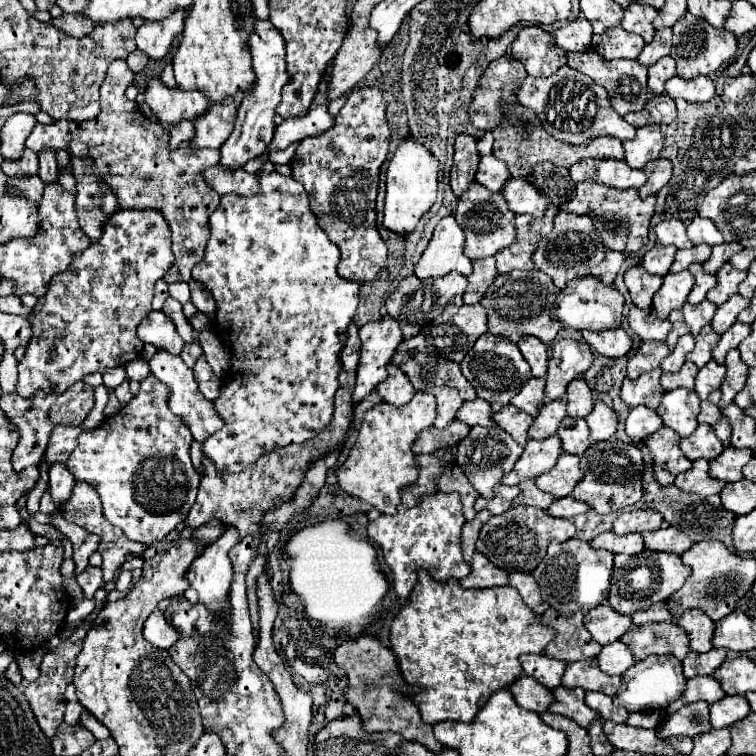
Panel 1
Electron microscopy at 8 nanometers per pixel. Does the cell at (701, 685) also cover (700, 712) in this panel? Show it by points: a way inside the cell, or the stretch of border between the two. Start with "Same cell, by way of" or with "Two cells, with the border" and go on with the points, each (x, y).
Two cells, with the border (666, 715), (676, 712), (676, 710), (686, 706), (686, 704), (699, 702), (700, 700), (705, 700), (711, 705)

